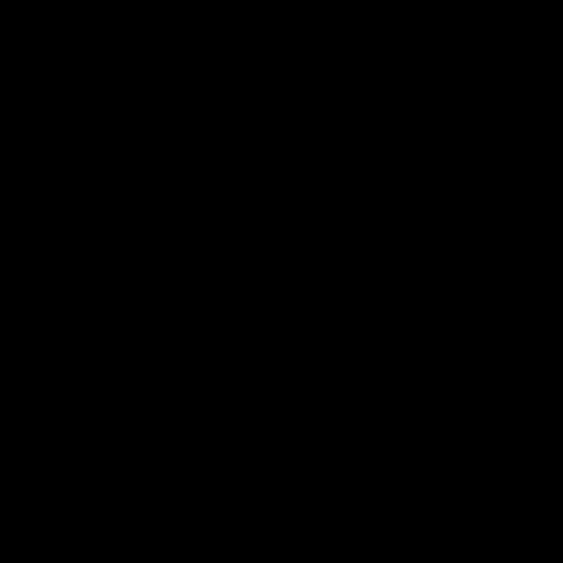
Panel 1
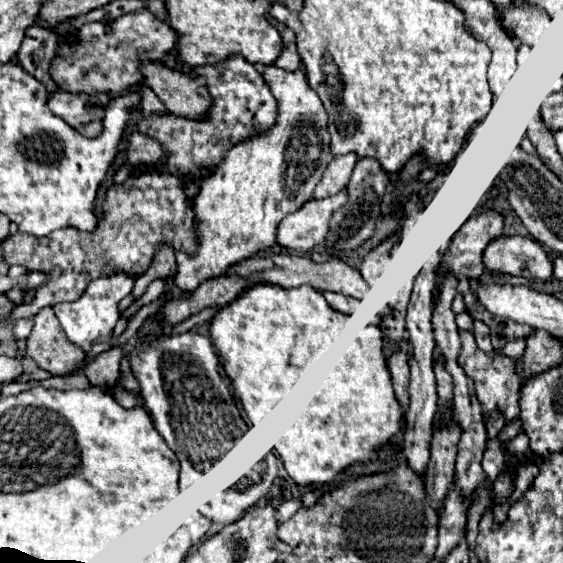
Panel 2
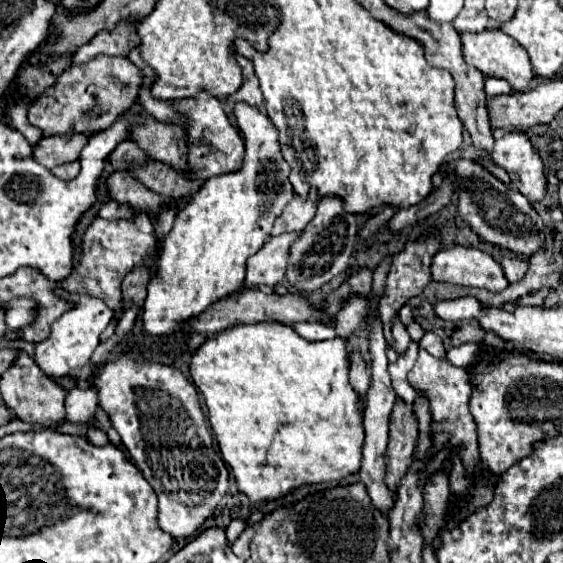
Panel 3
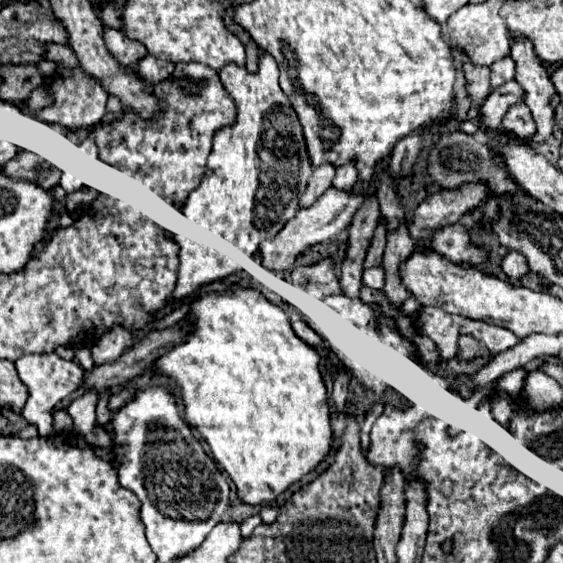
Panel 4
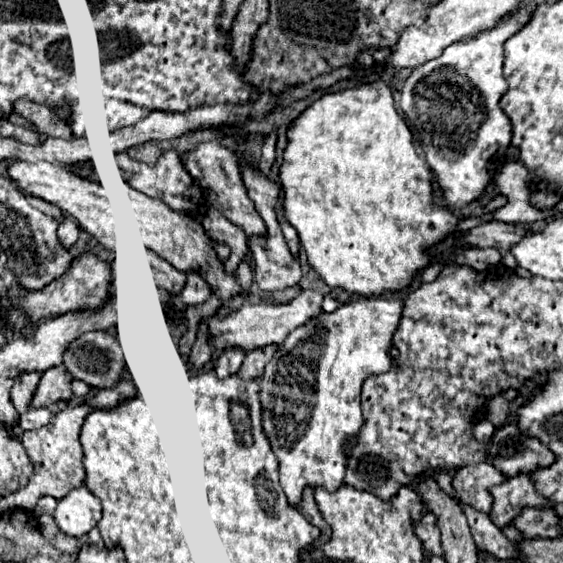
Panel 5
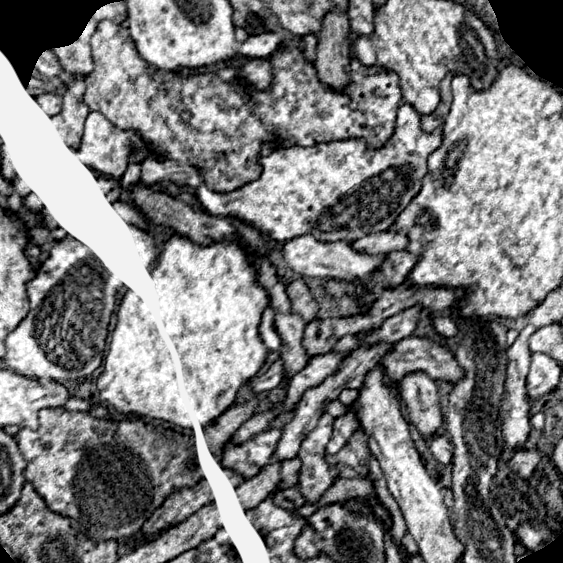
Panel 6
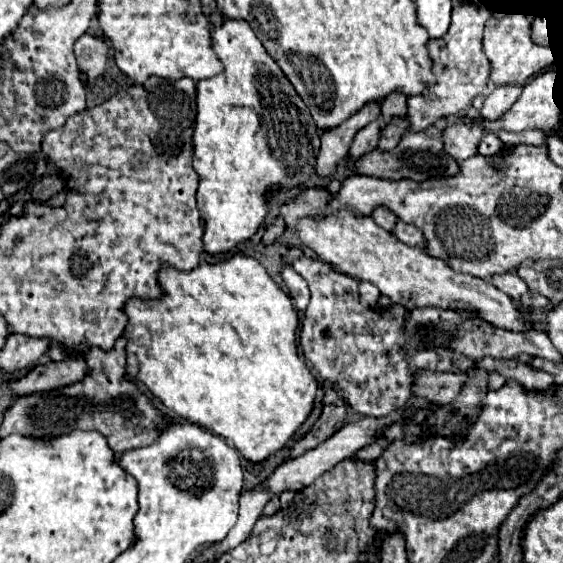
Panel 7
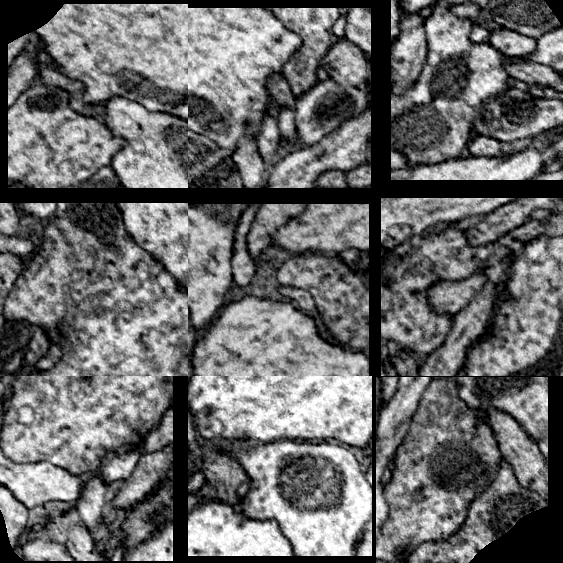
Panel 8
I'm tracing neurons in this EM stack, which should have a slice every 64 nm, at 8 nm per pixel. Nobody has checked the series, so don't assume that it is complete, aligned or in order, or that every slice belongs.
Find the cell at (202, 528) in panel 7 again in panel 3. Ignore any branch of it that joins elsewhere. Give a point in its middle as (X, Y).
(156, 409)

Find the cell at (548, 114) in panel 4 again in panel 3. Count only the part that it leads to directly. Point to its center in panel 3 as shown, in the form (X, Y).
(496, 54)

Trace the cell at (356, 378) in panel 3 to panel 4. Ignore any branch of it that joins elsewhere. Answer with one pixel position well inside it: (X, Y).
(321, 549)

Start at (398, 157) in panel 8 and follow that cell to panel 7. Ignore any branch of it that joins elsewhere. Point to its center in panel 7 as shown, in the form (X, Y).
(408, 235)

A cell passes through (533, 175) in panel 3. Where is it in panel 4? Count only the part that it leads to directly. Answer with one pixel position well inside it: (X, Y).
(519, 121)

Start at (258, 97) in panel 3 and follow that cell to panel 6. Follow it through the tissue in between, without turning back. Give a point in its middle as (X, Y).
(430, 123)

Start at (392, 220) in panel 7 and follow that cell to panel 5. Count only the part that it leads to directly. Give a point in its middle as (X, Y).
(196, 288)

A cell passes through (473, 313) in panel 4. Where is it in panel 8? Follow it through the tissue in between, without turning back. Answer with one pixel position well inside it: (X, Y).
(390, 217)

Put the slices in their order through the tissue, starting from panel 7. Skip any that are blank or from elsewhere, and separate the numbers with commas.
7, 8, 5, 4, 6, 2, 3

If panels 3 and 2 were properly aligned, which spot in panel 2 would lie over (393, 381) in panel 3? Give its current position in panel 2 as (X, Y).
(438, 368)

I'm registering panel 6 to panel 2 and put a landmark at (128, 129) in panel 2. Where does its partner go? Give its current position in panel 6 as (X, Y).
(270, 61)

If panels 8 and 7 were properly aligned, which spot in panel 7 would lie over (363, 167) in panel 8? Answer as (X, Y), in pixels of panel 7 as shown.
(422, 230)

